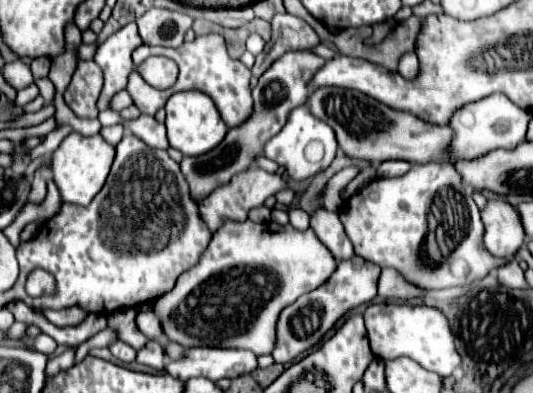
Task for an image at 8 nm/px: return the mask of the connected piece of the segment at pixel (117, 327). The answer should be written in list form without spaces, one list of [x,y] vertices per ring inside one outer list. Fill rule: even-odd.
[[[135,308],[118,309],[108,315],[108,327],[116,331],[116,339],[134,345],[144,345],[148,341],[146,335],[142,335],[136,327],[135,318],[138,313]]]

